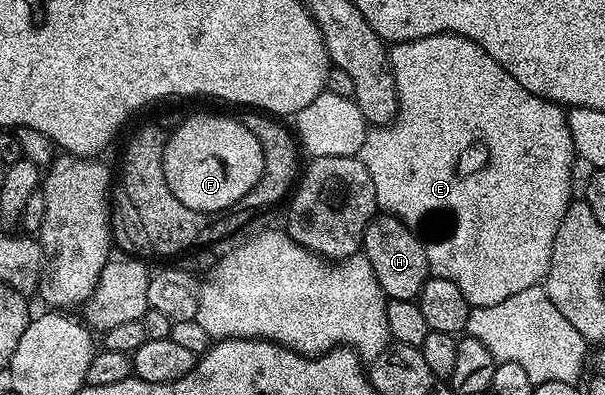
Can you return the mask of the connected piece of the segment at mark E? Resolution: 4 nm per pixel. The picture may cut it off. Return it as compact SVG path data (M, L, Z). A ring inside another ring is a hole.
M433 34L411 42L395 42L389 47L388 53L398 93L398 117L389 126L367 129L360 151L364 168L368 168L368 176L372 176L372 188L376 188L379 207L385 213L399 218L405 226L430 226L430 235L425 235L424 245L431 275L452 280L452 284L464 292L471 307L500 304L500 300L508 300L508 296L516 296L516 292L524 292L524 288L539 285L550 271L556 228L560 228L560 220L564 220L564 212L572 201L570 177L574 174L576 155L566 123L567 111L556 102L549 102L547 98L528 92L524 84L520 84L505 68L496 64L496 60L492 60L492 56L488 56L488 52L484 52L484 48L480 48L477 42L459 34Z

